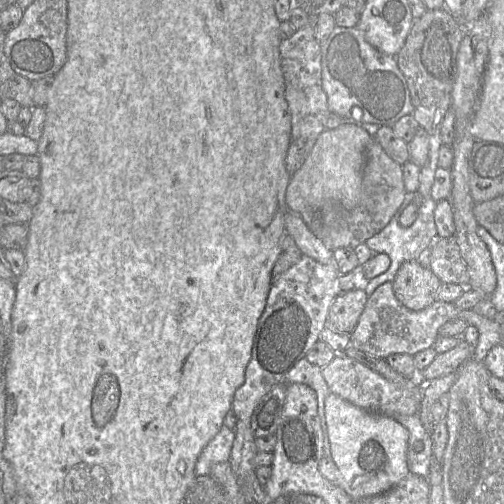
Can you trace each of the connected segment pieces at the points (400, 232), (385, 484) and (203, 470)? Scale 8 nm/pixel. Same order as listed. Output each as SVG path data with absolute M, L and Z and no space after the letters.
M431 197L425 199L421 198L418 216L415 222L408 227L403 227L399 223L399 217L405 209L399 208L390 222L379 233L366 240L365 243L374 253L387 254L391 260L390 267L386 272L372 278L371 280L359 280L359 285L368 296L371 296L375 289L383 283L392 282L397 270L403 262L417 260L421 252L426 248L429 248L434 240L439 238L434 220L434 211L437 203L438 202Z
M329 393L324 402L331 457L339 470L338 486L353 500L383 493L409 473L409 431L394 418L363 410Z
M222 425L217 435L202 450L195 466L196 477L210 475L213 465L228 461L234 439L235 430Z

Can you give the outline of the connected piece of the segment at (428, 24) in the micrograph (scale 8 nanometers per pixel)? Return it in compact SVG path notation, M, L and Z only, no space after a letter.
M427 9L420 18L414 19L405 43L396 56L398 67L405 77L410 100L414 107L432 106L445 95L451 94L457 77L457 54L464 36L465 33L448 9Z

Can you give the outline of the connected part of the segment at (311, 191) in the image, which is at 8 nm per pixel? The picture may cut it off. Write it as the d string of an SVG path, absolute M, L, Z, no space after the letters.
M344 123L334 129L325 129L318 136L303 165L290 177L285 194L288 211L299 216L310 214L321 208L324 203L339 203L346 209L356 207L360 200L366 151L373 139L374 137L359 124Z

